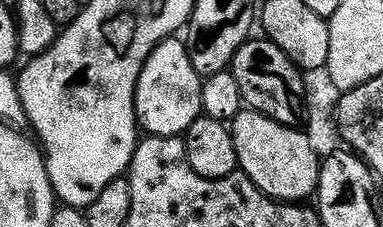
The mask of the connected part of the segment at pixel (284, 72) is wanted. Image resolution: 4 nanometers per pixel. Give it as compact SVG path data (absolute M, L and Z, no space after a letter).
M251 36L232 56L228 73L236 80L243 103L285 126L301 127L304 122L305 96L302 93L302 75L294 61L270 38Z

